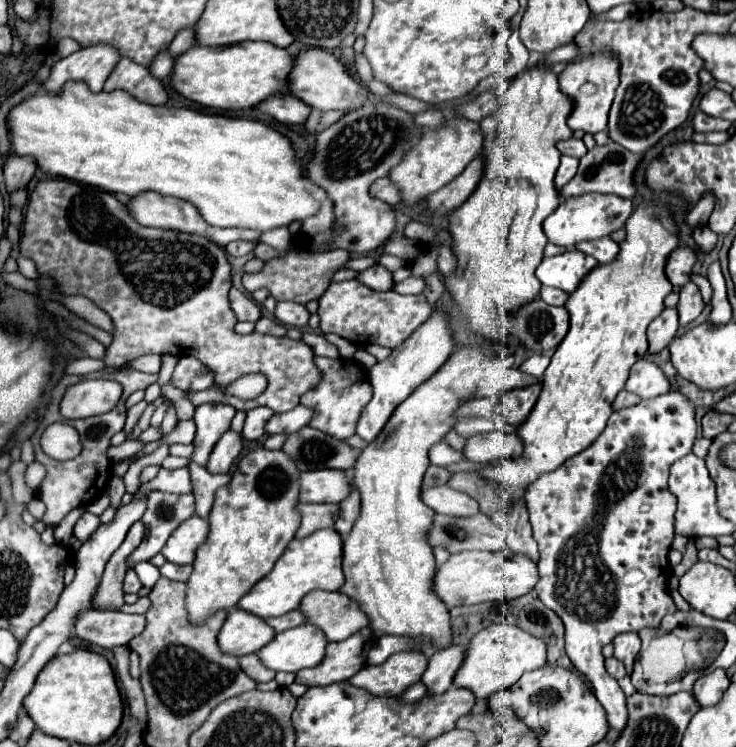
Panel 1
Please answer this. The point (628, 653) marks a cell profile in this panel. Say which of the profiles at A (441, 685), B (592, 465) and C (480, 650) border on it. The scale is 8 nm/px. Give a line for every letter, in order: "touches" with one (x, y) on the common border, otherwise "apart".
A: apart
B: touches (623, 632)
C: apart

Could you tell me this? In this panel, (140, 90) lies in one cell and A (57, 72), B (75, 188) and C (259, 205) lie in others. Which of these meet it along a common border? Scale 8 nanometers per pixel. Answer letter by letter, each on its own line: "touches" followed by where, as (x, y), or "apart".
A: touches (110, 73)
B: apart
C: touches (134, 97)

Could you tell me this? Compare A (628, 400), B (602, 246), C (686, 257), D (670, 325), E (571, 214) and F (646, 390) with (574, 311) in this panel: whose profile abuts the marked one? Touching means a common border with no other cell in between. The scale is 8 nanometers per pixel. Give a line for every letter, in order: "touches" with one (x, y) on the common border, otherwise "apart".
A: touches (614, 400)
B: touches (614, 258)
C: touches (666, 264)
D: touches (648, 326)
E: touches (628, 218)
F: touches (630, 368)

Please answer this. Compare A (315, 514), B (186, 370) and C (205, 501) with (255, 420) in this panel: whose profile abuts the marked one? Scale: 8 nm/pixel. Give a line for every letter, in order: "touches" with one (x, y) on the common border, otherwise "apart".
A: apart
B: apart
C: apart

